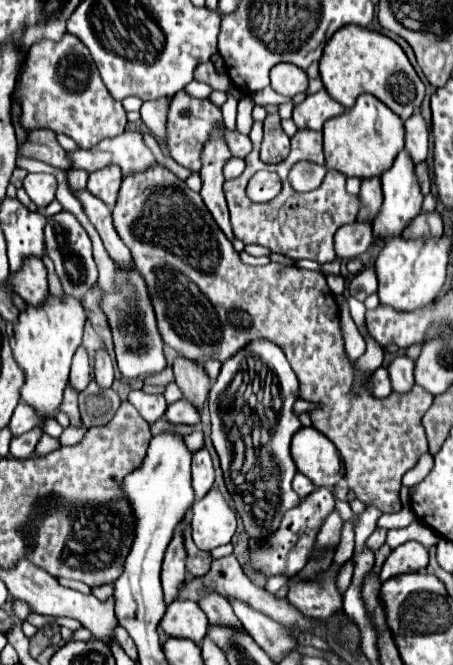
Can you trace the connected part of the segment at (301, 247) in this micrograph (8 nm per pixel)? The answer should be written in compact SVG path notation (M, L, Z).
M254 122L250 140L254 144L254 150L246 156L246 170L242 172L242 176L224 182L224 194L226 194L228 208L230 208L234 236L238 240L242 240L244 244L260 244L260 246L270 248L270 252L278 252L278 254L290 256L294 260L308 258L308 260L316 260L320 264L332 262L336 258L334 234L340 226L356 220L356 214L360 210L360 198L346 192L346 176L340 174L338 170L328 170L324 182L312 192L298 194L288 184L288 172L298 160L310 160L320 166L324 164L322 132L302 128L290 138L292 140L290 156L286 160L282 160L280 164L272 166L272 170L278 172L278 176L282 180L282 192L274 200L262 202L262 204L256 204L246 196L246 184L252 178L252 174L268 168L268 164L260 162L260 156L258 156L260 142L262 142L262 122Z

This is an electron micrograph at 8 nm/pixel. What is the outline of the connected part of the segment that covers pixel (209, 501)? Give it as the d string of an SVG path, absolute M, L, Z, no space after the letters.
M212 488L204 498L196 500L192 506L192 538L200 550L212 550L216 546L228 544L236 532L236 512L228 506L220 490Z

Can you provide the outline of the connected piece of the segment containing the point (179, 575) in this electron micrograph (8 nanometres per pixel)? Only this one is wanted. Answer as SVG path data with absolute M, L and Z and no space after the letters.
M184 524L176 526L174 538L168 544L164 564L162 564L162 588L164 588L166 604L174 602L174 598L180 592L180 586L184 586L184 580L186 580L186 566L184 566L186 550L184 550L184 542L182 542L182 528L184 528Z

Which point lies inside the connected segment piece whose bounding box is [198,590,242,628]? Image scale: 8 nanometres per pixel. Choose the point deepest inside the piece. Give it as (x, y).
(217, 609)

